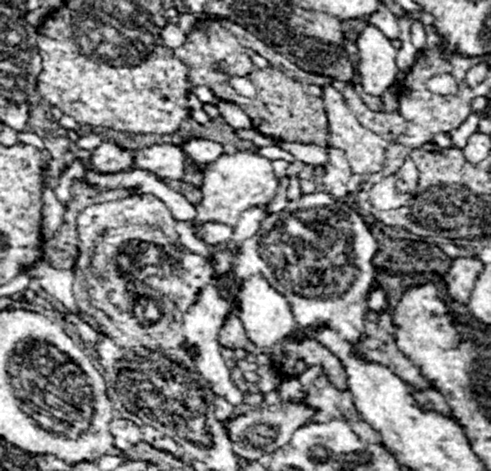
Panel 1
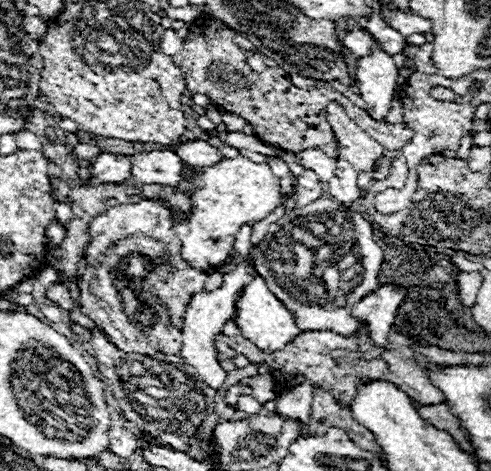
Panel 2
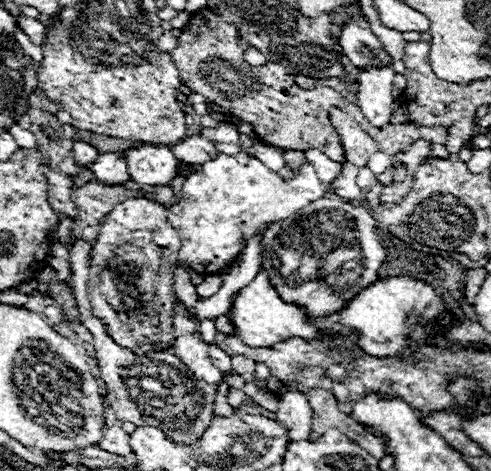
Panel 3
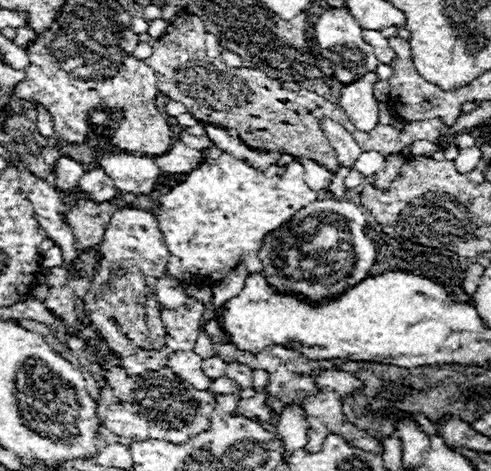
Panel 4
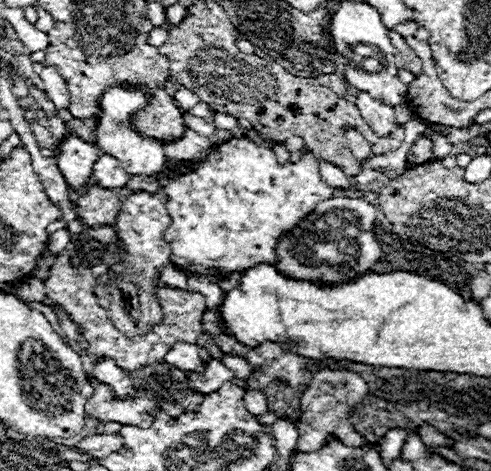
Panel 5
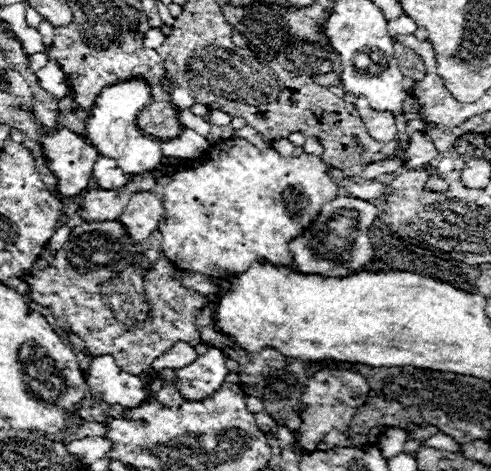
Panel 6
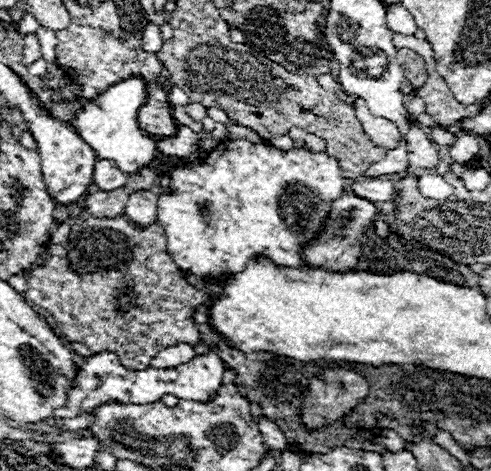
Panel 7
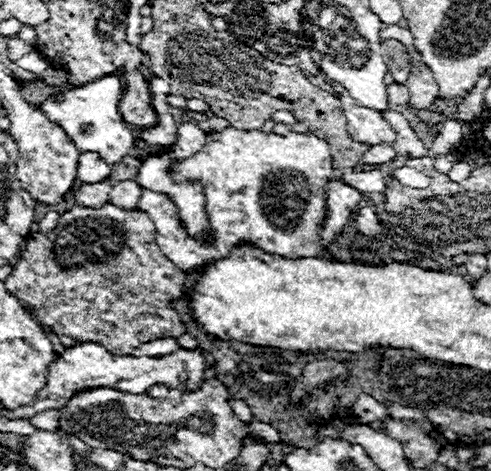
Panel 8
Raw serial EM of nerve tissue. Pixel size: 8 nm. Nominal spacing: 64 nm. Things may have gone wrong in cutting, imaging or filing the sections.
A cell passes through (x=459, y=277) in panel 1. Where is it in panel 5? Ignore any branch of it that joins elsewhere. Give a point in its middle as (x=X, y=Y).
(x=483, y=283)

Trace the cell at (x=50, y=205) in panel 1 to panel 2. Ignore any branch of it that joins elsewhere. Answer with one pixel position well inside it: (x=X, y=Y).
(x=55, y=236)

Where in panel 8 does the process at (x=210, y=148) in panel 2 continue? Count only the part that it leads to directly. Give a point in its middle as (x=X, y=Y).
(x=164, y=132)

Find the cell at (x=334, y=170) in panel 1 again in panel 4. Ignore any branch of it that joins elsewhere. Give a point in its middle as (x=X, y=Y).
(x=338, y=188)

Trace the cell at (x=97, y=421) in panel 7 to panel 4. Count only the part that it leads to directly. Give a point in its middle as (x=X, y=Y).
(x=235, y=453)

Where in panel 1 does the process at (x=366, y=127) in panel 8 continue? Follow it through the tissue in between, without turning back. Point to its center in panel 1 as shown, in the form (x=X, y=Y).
(x=377, y=69)

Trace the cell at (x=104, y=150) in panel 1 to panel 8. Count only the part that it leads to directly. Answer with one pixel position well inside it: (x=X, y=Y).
(x=92, y=169)

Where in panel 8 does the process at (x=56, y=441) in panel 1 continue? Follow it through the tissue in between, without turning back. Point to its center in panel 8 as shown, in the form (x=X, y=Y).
(x=6, y=352)

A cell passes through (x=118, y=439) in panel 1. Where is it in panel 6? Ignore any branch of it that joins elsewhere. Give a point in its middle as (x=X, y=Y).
(x=88, y=451)

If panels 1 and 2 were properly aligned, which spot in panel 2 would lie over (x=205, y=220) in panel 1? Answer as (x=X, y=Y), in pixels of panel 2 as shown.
(x=207, y=228)

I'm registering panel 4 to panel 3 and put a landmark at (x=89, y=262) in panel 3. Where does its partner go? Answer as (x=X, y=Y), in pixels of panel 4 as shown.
(x=82, y=278)

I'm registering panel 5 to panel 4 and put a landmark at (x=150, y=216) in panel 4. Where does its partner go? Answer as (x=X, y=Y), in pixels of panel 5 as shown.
(x=160, y=204)

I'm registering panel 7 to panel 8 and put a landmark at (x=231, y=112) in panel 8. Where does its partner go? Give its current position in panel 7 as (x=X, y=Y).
(x=247, y=121)

